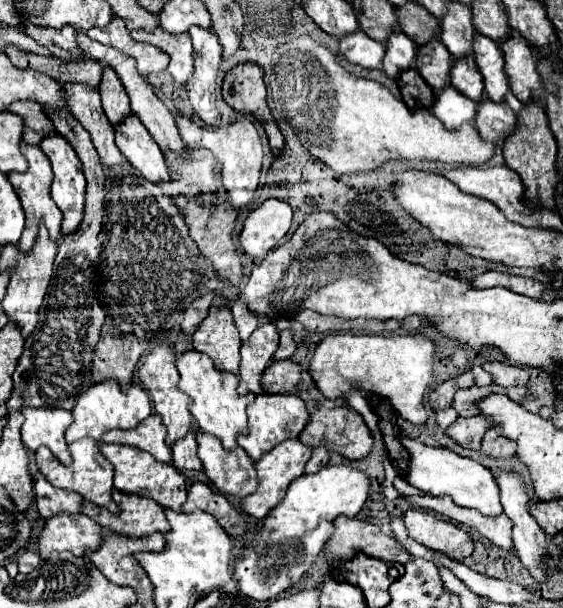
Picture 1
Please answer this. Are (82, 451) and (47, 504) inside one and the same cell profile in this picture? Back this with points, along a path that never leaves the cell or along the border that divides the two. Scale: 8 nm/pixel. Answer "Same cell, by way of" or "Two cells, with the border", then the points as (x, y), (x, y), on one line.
Two cells, with the border (39, 472), (45, 476), (45, 479), (51, 485), (79, 493), (84, 501)

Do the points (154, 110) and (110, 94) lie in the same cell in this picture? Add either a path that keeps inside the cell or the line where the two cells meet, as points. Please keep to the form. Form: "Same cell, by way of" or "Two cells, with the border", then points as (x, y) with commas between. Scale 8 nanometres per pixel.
Two cells, with the border (104, 66), (112, 67), (119, 76), (129, 96), (131, 109), (133, 109), (134, 114)

